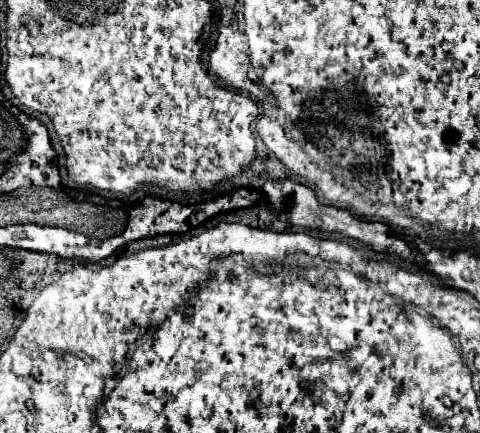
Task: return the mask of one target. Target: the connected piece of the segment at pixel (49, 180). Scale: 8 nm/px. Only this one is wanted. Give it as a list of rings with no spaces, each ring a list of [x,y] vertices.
[[[20,111],[16,115],[16,119],[28,133],[28,145],[26,145],[24,153],[20,153],[20,161],[22,161],[20,165],[24,165],[24,167],[20,167],[16,171],[22,171],[22,175],[26,175],[34,187],[60,187],[56,153],[50,145],[46,127],[40,121],[30,119],[28,115],[24,115]]]

